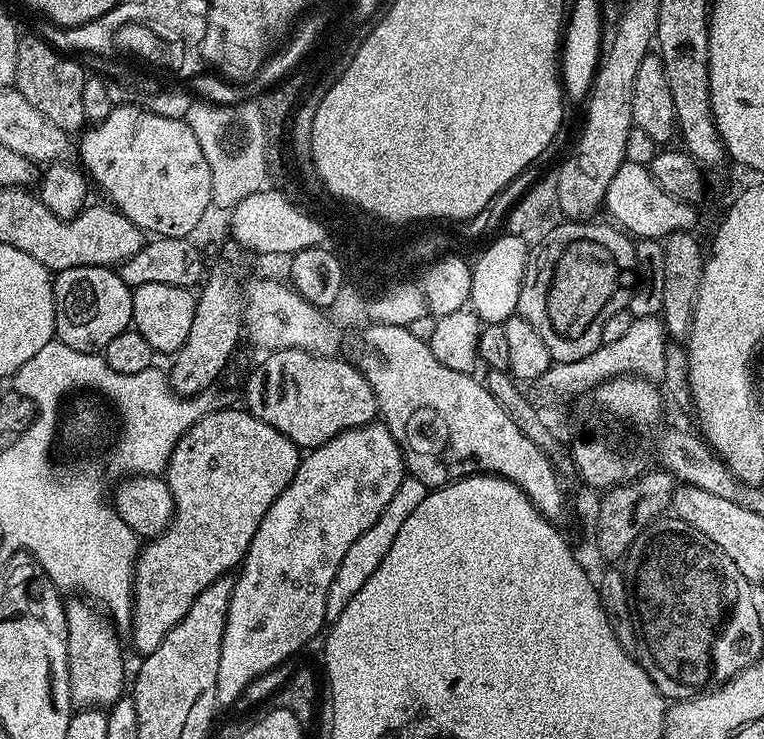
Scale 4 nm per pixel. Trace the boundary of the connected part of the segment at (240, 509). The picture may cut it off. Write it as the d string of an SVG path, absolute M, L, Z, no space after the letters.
M231 406L206 414L186 430L170 454L166 479L174 498L175 512L168 529L162 535L149 539L136 557L130 633L132 644L140 651L141 657L150 655L162 646L162 638L166 638L166 634L182 622L186 610L190 610L206 586L210 586L219 576L229 575L243 561L266 510L270 510L270 506L274 506L274 498L290 486L300 465L302 449L298 445L290 442L286 434L274 430L274 426L240 408Z

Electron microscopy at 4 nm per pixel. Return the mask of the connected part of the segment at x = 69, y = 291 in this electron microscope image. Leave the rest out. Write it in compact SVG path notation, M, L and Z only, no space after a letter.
M74 266L70 270L55 273L52 281L54 310L56 311L56 335L59 343L70 346L70 350L103 353L110 341L118 334L129 331L132 324L132 289L122 282L119 271L102 266Z

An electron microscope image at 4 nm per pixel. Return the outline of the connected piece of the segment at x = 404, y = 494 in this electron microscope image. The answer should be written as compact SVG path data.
M405 475L402 486L398 486L398 490L394 494L394 498L390 498L386 510L382 510L382 514L378 514L378 522L374 522L374 526L370 526L370 530L366 530L366 534L362 534L362 538L358 538L358 542L354 542L354 546L350 546L350 550L346 550L346 558L342 558L342 566L338 566L338 574L334 574L334 582L330 582L330 594L326 594L326 621L336 620L338 614L342 614L342 610L346 610L350 598L354 598L354 594L358 594L358 590L362 590L362 586L366 586L370 574L374 574L374 570L378 570L378 566L382 566L382 558L386 558L390 546L394 546L394 537L398 535L398 530L402 530L406 518L410 518L410 514L414 514L414 510L418 510L418 506L422 506L429 491L428 485L423 484L415 476Z

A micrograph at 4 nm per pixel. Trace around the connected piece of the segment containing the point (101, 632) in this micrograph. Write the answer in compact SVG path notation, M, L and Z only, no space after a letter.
M69 599L64 610L68 627L68 673L72 702L77 709L104 710L125 695L124 652L120 649L120 640L116 637L118 632L113 621L87 599L76 599L78 600Z

